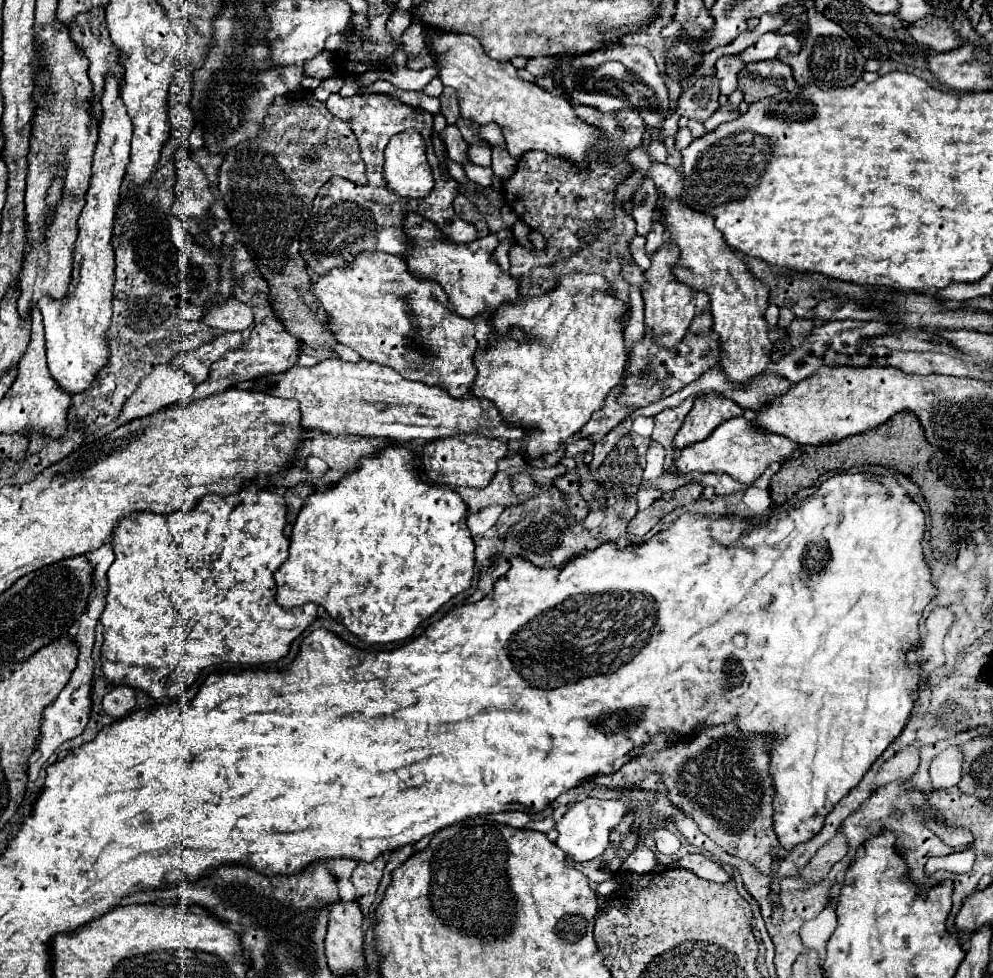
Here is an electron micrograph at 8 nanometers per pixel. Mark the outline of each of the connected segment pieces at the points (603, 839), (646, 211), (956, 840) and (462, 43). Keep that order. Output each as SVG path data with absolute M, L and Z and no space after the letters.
M584 799L580 803L574 803L566 815L560 819L560 835L556 839L556 845L574 861L584 863L590 859L596 859L604 853L608 845L608 833L616 829L624 821L624 817L636 809L636 801L630 799Z
M646 181L646 191L648 191L648 201L634 205L634 221L636 221L636 233L638 235L648 235L652 231L652 217L654 217L654 185L652 181Z
M928 821L928 827L950 847L960 847L960 845L968 845L972 843L972 835L968 831L960 831L960 829L946 829L942 825L938 825L936 821Z
M428 33L426 43L430 45L440 65L440 81L458 91L460 115L478 125L486 125L490 121L500 123L506 137L508 153L514 159L530 149L540 149L552 157L570 161L578 169L586 169L588 151L598 141L608 141L602 137L600 129L588 125L586 121L580 121L568 99L564 99L562 95L552 95L538 85L520 79L516 75L516 67L490 59L472 35Z

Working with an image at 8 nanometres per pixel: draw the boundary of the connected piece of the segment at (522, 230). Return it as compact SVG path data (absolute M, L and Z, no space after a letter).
M517 220L512 227L512 231L517 243L528 250L534 249L533 244L527 238L530 228L523 221Z

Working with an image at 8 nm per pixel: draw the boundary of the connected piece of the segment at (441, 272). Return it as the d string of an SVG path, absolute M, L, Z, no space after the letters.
M410 213L404 221L404 229L408 237L412 237L418 245L416 251L408 253L404 259L408 269L422 279L434 279L442 285L448 299L454 303L454 311L464 319L474 319L482 313L494 313L502 303L512 303L514 297L510 293L518 293L518 281L510 273L500 271L498 263L490 261L490 253L498 247L498 237L490 233L488 237L476 239L472 243L456 245L448 243L440 237L440 231L424 217Z

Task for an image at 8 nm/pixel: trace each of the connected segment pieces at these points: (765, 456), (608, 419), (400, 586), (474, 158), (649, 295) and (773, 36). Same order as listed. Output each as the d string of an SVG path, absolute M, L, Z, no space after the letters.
M740 415L732 421L726 421L718 429L712 431L712 437L698 441L690 447L686 447L680 453L680 459L676 459L676 467L680 473L700 471L700 473L728 473L740 483L750 485L754 479L758 479L764 469L774 461L786 461L790 459L800 445L788 441L786 437L780 437L778 433L768 433L764 429L758 429L754 421Z
M620 383L608 397L606 397L606 405L600 413L594 413L588 421L588 425L584 425L584 429L580 431L580 437L604 437L606 433L610 433L618 423L622 423L632 409L628 409L628 405L620 405L616 403L616 395L620 395L620 389L624 387L624 383Z
M394 445L394 447L384 449L380 453L380 457L362 459L362 465L354 473L346 475L342 481L338 481L336 485L332 485L328 489L312 493L308 497L306 505L302 507L302 511L294 523L294 529L292 529L290 555L284 561L284 565L274 573L274 579L278 585L276 603L282 605L282 609L294 609L304 603L322 605L334 621L342 623L352 635L356 635L358 639L362 639L368 645L386 645L386 643L404 641L404 639L412 637L414 629L422 621L432 617L432 613L436 613L446 601L450 601L452 597L456 597L458 593L462 593L470 587L470 579L472 579L472 571L474 571L474 539L466 525L466 515L468 515L468 509L456 491L432 487L418 479L416 471L414 471L414 453L410 449L406 449L402 445Z
M472 145L468 149L468 157L474 165L490 165L490 157L492 157L492 149L490 147L482 147L482 145Z
M664 243L662 247L658 247L658 251L650 257L652 265L650 269L644 273L646 283L642 287L642 297L644 297L644 325L652 331L652 339L658 345L664 345L666 349L672 349L674 345L678 345L684 339L684 333L688 331L692 319L696 315L700 315L706 307L710 297L706 293L694 291L684 283L678 283L678 279L672 273L672 265L678 261L678 251L670 245Z
M766 33L754 45L740 53L744 63L752 61L770 61L778 59L778 53L786 49L788 53L798 53L802 49L802 37L794 33Z

